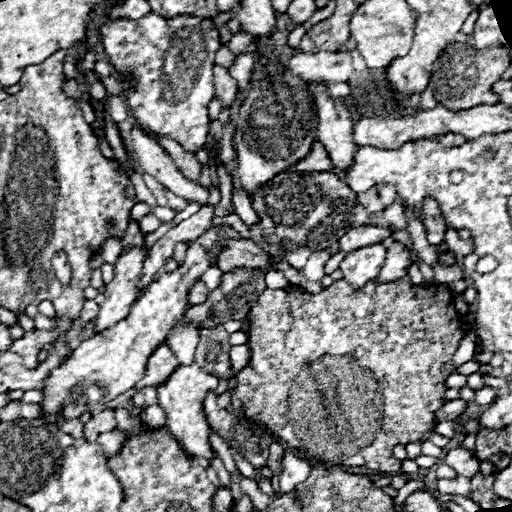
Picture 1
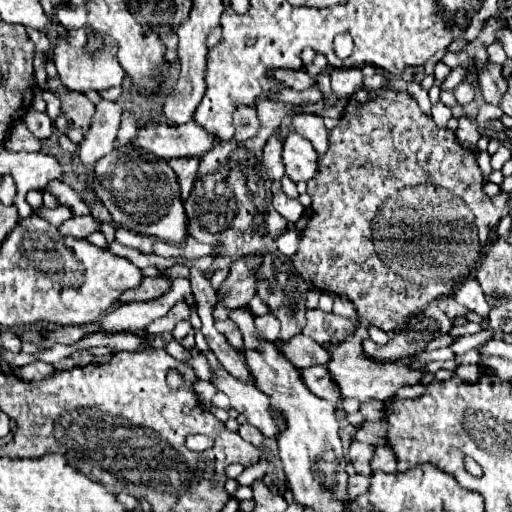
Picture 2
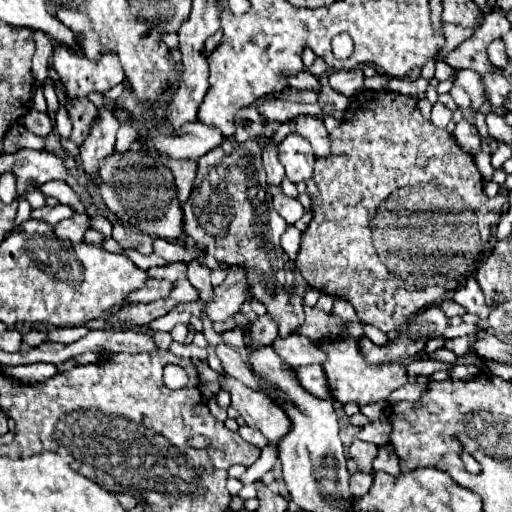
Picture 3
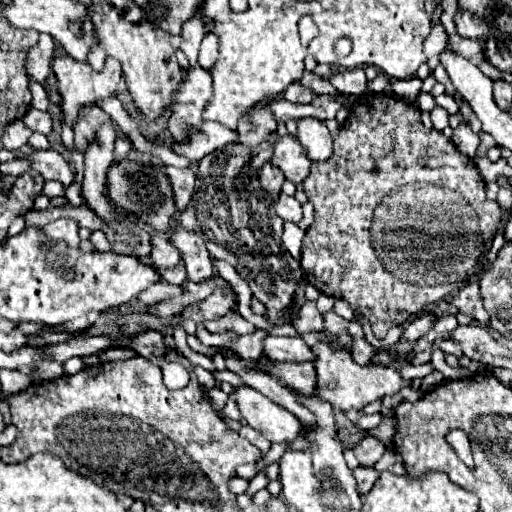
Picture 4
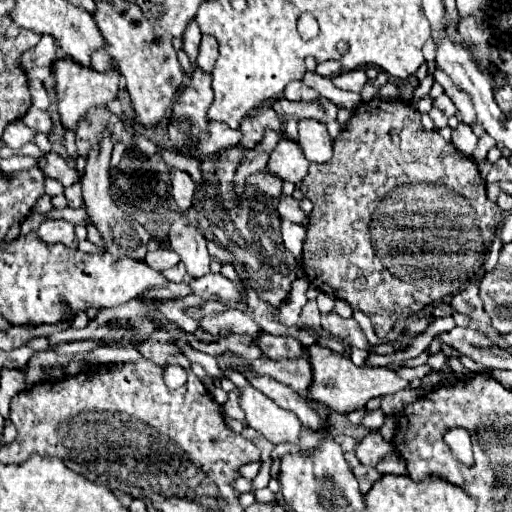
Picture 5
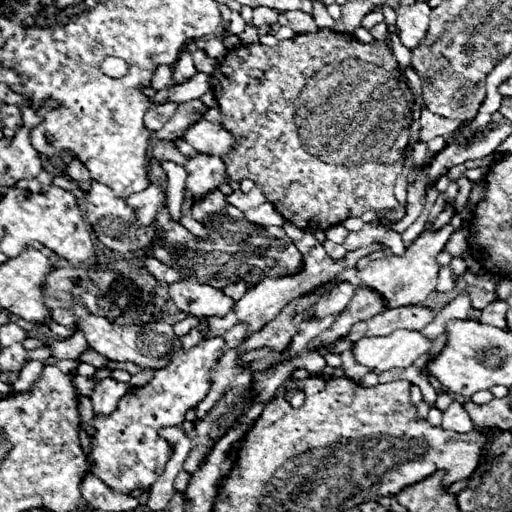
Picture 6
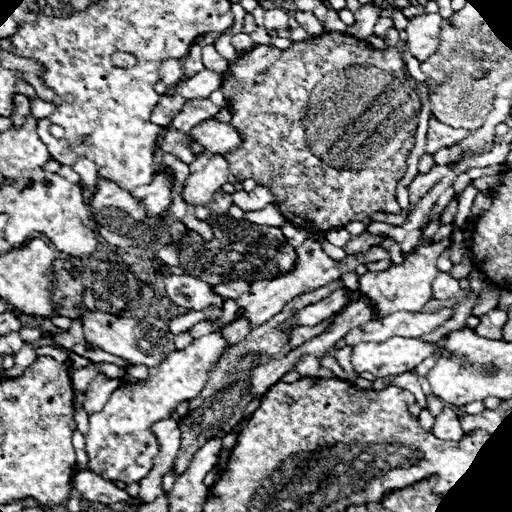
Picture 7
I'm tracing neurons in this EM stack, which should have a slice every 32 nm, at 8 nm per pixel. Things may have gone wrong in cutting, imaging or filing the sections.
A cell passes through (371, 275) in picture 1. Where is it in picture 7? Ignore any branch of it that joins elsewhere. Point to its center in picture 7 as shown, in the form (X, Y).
(210, 172)

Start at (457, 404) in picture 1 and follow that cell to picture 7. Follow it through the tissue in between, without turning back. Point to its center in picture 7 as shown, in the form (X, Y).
(309, 22)

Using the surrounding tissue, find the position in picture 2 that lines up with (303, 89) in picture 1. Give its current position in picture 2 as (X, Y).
(116, 154)

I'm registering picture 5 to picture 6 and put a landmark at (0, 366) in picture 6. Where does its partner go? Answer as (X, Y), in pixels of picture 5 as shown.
(6, 132)

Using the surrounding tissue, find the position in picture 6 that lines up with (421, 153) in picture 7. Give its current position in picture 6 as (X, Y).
(416, 146)

